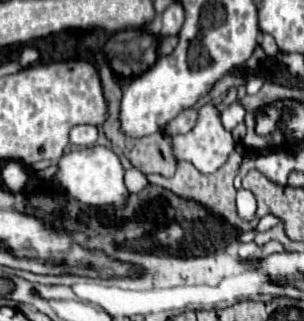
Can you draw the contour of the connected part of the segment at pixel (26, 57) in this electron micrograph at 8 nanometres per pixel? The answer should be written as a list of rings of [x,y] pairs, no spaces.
[[[24,46],[24,50],[20,52],[18,62],[20,62],[22,66],[30,66],[30,64],[38,62],[38,50],[36,50],[36,48],[32,48],[32,46]]]

